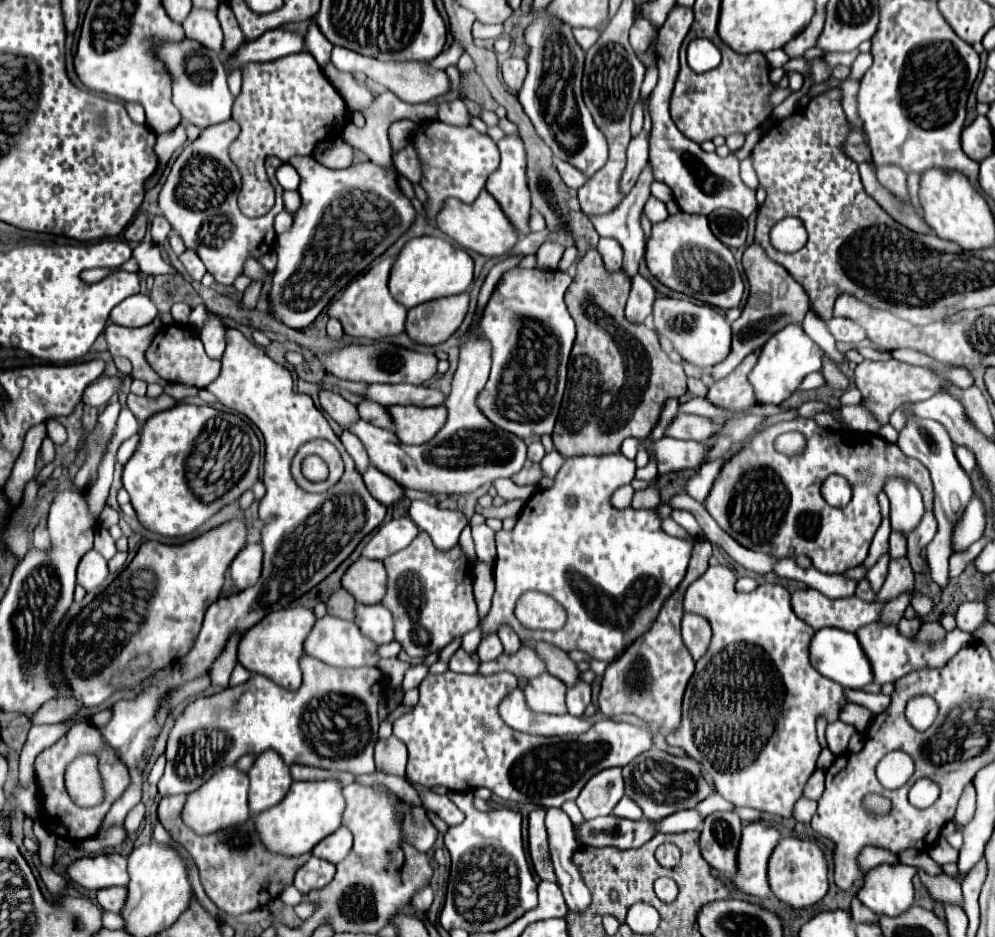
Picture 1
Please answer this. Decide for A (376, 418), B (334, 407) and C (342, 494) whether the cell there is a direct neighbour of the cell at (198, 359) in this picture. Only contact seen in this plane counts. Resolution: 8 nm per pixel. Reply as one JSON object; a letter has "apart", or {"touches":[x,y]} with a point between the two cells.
{"A":"apart","B":"apart","C":{"touches":[216,376]}}

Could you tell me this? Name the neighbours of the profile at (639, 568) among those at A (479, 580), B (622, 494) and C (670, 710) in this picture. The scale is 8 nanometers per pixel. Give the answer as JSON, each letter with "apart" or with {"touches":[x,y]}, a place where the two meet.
{"A":{"touches":[492,594]},"B":{"touches":[612,496]},"C":{"touches":[662,605]}}

